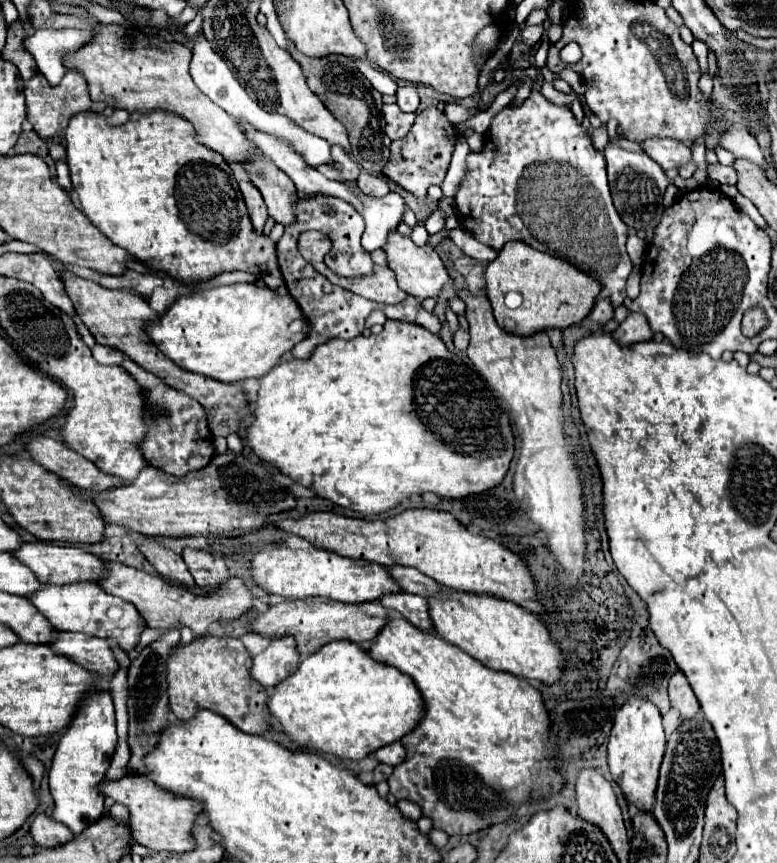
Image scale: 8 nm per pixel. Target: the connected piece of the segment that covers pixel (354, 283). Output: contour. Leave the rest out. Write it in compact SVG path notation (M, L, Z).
M375 265L373 275L355 277L355 279L339 277L329 267L323 269L323 275L331 283L337 283L337 285L341 285L341 287L345 287L345 289L349 289L349 291L365 297L365 299L377 301L377 303L401 303L407 297L407 293L397 287L395 273L389 267Z

